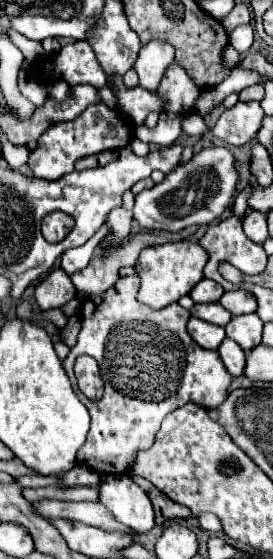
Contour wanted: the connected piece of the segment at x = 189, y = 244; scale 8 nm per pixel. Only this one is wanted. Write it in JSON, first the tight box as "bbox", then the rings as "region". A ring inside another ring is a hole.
{"bbox":[134,241,208,309],"region":[[[178,241],[178,243],[164,243],[164,245],[154,245],[146,247],[136,265],[134,271],[140,277],[140,291],[138,291],[138,301],[148,305],[150,309],[162,309],[180,297],[188,295],[192,287],[204,277],[202,269],[208,261],[208,253],[194,241]]]}

